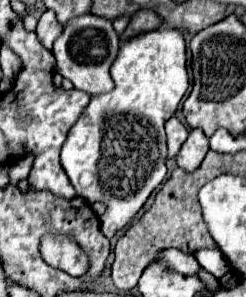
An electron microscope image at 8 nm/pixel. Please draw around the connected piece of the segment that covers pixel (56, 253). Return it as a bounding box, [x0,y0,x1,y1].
[40,235,88,277]

